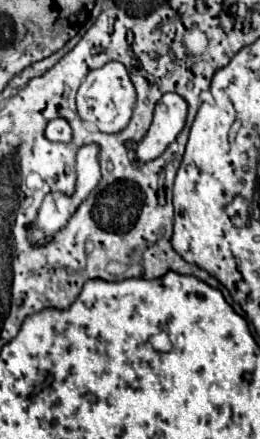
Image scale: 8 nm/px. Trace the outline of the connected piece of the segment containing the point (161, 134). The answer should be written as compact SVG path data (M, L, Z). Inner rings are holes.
M163 94L155 106L153 124L137 146L137 162L145 164L159 158L185 126L187 102L179 94Z

